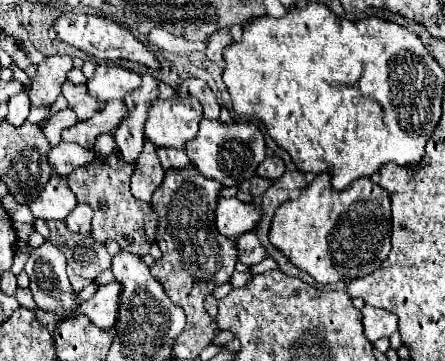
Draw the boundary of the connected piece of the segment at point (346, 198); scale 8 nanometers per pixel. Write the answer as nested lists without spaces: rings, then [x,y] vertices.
[[[318,174],[296,200],[284,202],[272,220],[270,242],[298,268],[306,270],[320,284],[334,284],[338,280],[350,282],[376,270],[390,252],[390,196],[370,178],[358,178],[346,190],[334,190],[330,174]]]

